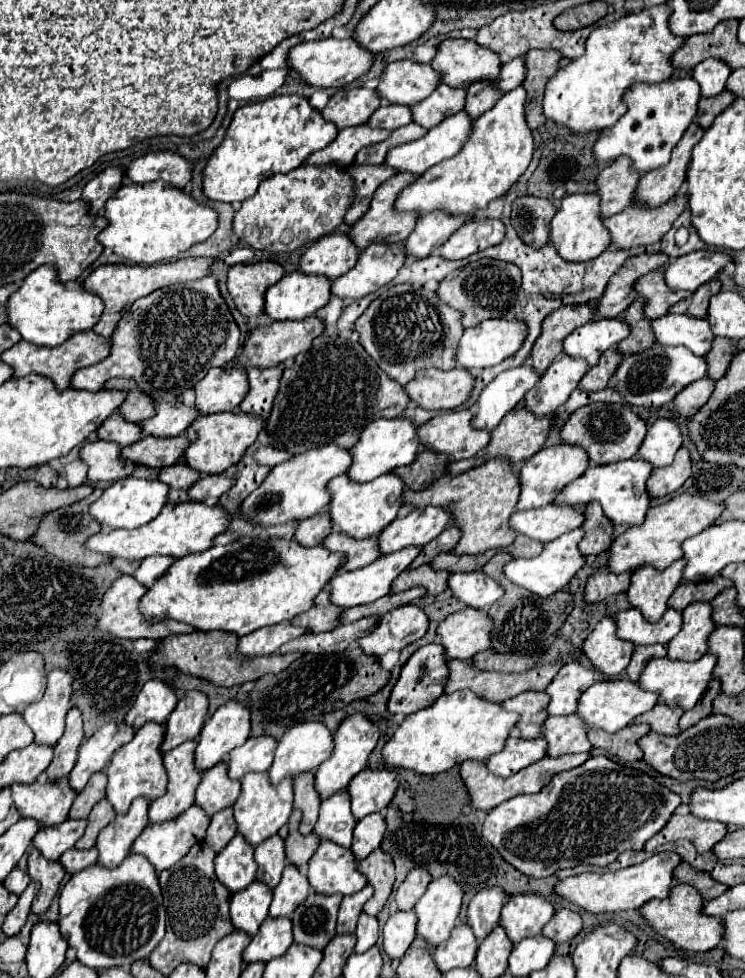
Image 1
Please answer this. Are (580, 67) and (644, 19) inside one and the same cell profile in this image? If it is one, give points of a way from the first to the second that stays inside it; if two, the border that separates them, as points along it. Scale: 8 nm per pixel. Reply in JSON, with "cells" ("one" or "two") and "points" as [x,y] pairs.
{"cells":"one","points":[[605,60],[623,24]]}

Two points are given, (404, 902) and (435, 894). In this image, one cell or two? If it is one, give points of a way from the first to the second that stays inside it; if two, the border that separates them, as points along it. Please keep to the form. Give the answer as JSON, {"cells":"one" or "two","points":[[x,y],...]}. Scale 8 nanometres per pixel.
{"cells":"two","points":[[414,909],[415,904],[419,901],[419,898],[423,896],[424,891],[427,890],[427,886],[429,886],[432,879]]}

